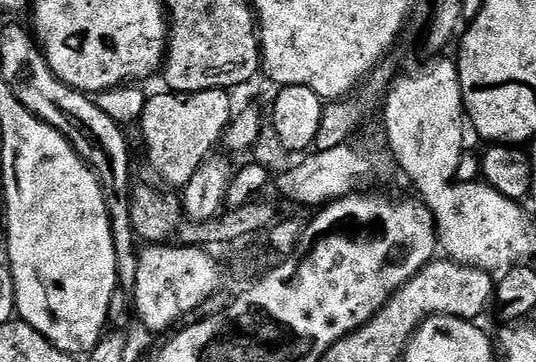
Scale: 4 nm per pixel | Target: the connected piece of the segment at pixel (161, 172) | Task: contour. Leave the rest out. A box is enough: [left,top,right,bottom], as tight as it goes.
[138,90,233,188]

